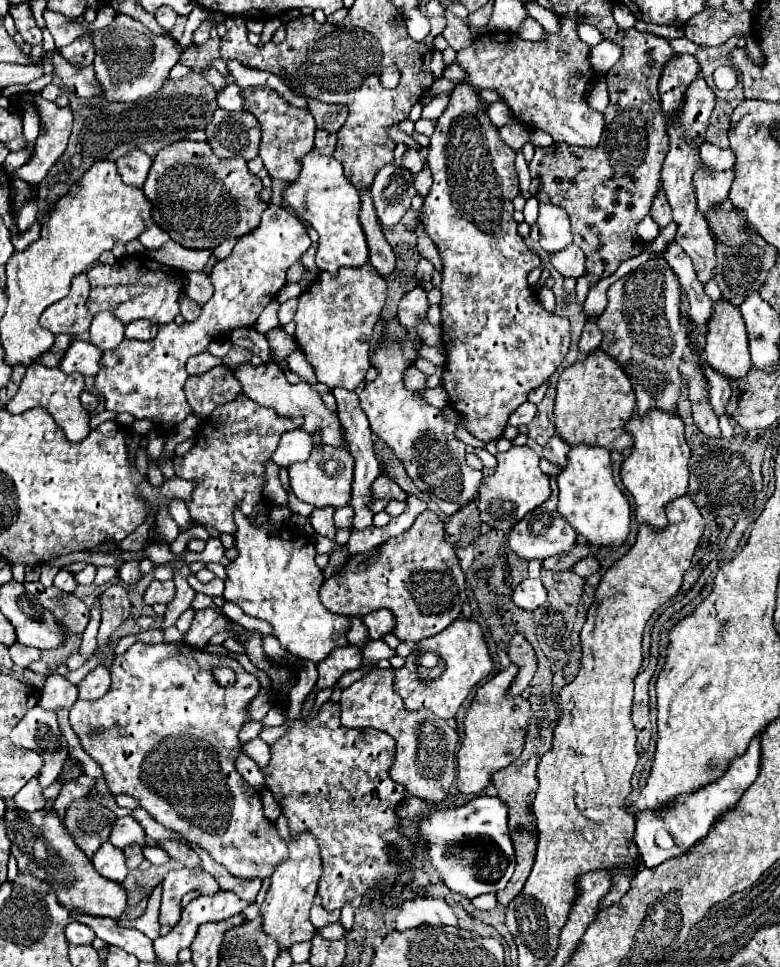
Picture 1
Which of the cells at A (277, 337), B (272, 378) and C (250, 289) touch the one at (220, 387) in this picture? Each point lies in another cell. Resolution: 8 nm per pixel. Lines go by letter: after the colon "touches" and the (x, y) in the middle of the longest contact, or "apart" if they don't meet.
A: apart
B: touches (236, 378)
C: touches (185, 395)

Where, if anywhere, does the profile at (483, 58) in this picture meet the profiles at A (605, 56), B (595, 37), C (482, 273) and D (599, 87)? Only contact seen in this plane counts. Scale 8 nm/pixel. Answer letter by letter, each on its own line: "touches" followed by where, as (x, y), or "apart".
A: touches (590, 63)
B: touches (579, 37)
C: touches (472, 86)
D: touches (587, 100)

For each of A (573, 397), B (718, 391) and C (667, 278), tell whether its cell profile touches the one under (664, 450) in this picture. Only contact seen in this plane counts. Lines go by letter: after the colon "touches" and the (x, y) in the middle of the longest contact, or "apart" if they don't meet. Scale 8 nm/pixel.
A: touches (628, 431)
B: apart
C: touches (655, 408)

